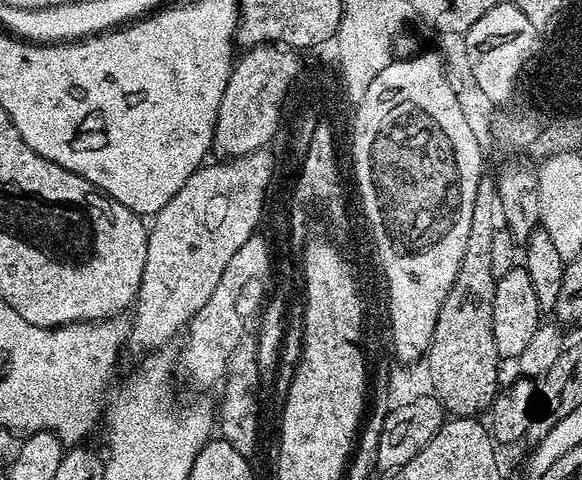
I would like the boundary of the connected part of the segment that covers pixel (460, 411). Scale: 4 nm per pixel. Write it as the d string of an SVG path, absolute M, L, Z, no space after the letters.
M483 177L475 189L475 205L471 213L471 230L467 236L467 250L459 273L455 273L455 285L443 302L443 310L435 321L433 339L427 352L431 369L434 394L441 400L446 412L453 417L477 417L486 409L492 408L493 398L499 390L497 383L497 363L499 356L495 349L495 289L497 279L491 273L491 240L499 229L498 221L503 220L503 201L499 201L499 189L492 178Z

